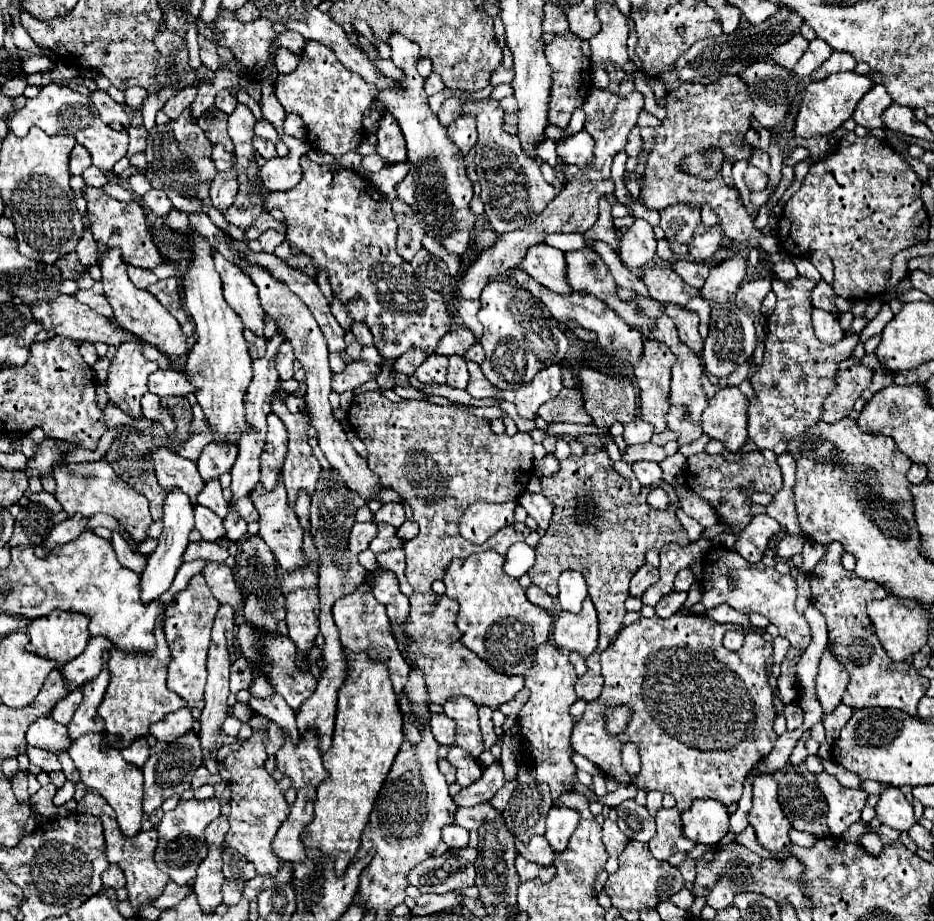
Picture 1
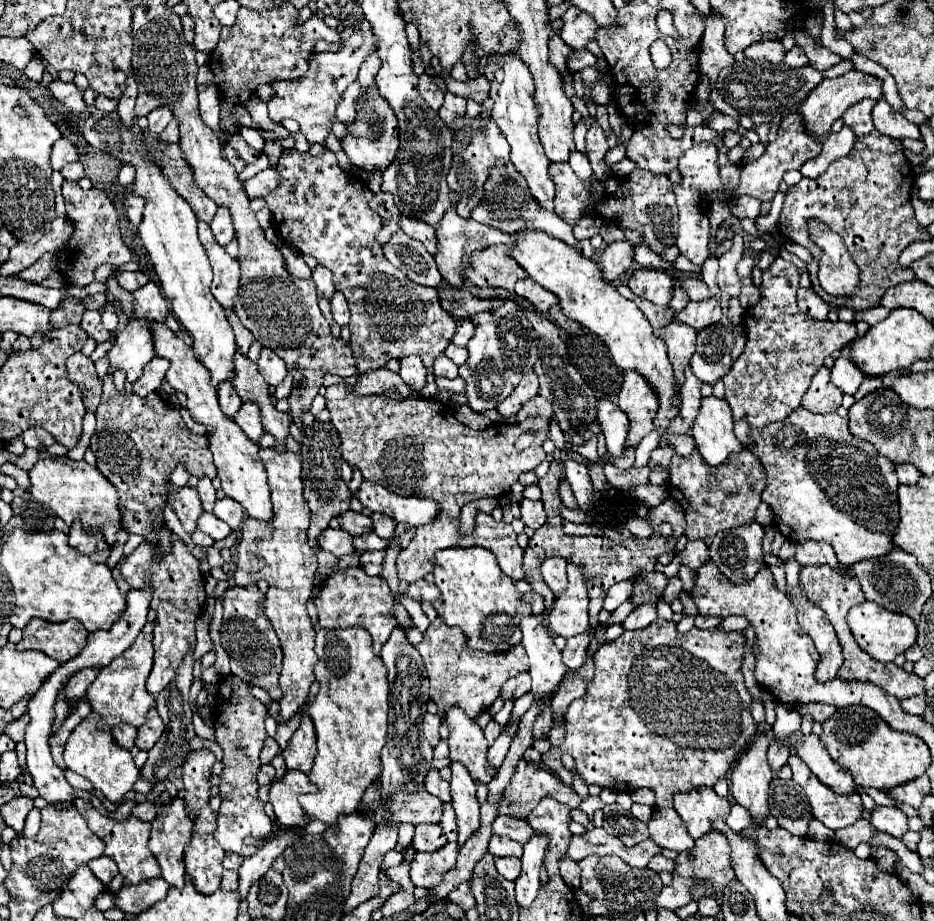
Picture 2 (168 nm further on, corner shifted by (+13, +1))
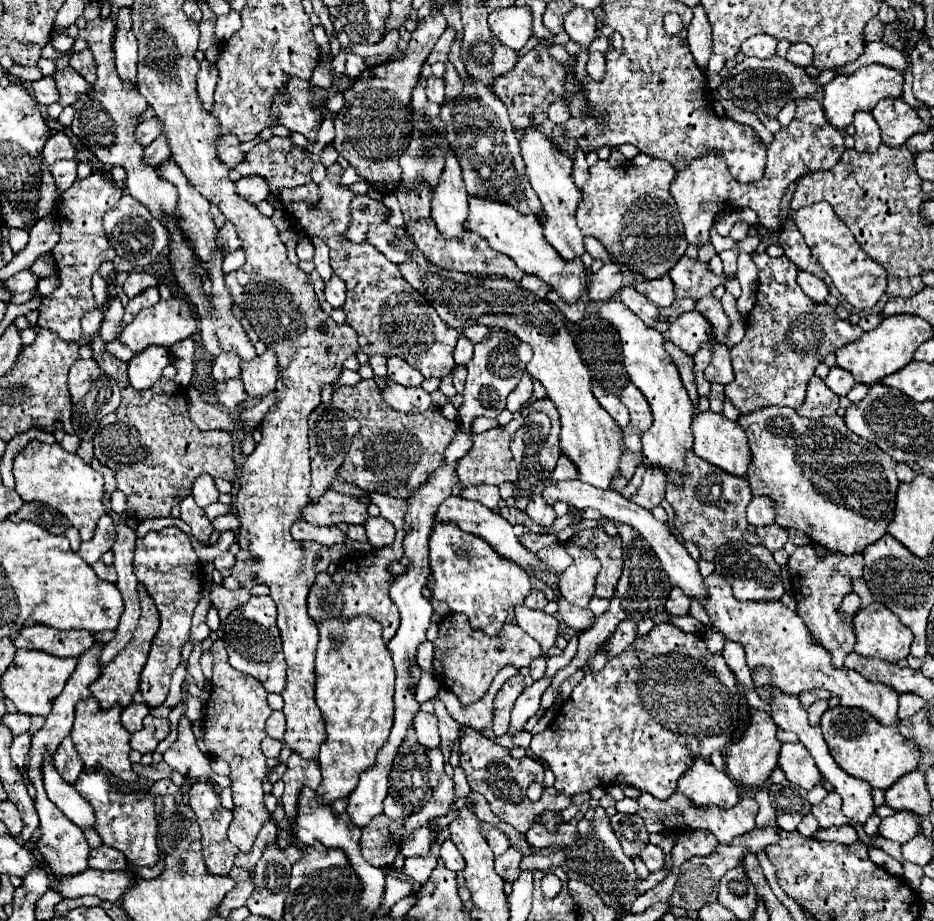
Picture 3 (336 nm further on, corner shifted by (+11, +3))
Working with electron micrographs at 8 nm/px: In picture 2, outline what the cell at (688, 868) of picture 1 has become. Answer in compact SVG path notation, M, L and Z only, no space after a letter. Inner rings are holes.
M657 854L657 856L653 856L653 858L651 858L649 868L651 868L651 870L655 870L657 874L659 874L659 872L673 872L673 870L675 870L675 862L673 862L673 860L669 860L669 858L663 858L661 854Z

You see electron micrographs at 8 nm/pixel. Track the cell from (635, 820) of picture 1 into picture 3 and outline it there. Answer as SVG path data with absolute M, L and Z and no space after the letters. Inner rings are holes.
M617 812L615 816L611 816L611 826L613 826L615 836L621 842L623 852L629 858L637 856L649 844L649 832L647 832L641 816L637 816L637 814Z

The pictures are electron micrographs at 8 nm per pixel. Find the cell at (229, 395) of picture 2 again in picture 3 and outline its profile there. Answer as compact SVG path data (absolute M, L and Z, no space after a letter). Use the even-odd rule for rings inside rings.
M223 352L215 358L213 362L213 378L215 380L225 380L225 378L239 378L239 362L241 358L237 352Z

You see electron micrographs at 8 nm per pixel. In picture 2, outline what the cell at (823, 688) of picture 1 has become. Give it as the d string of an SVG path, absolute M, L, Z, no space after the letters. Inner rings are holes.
M801 586L793 588L793 604L797 608L797 620L799 620L801 628L813 638L817 652L821 656L817 670L815 670L817 682L833 680L843 664L841 646L835 638L833 626L827 622L827 616L823 614L823 610L819 610L817 606L811 606L811 602L807 602L807 598L803 598Z

